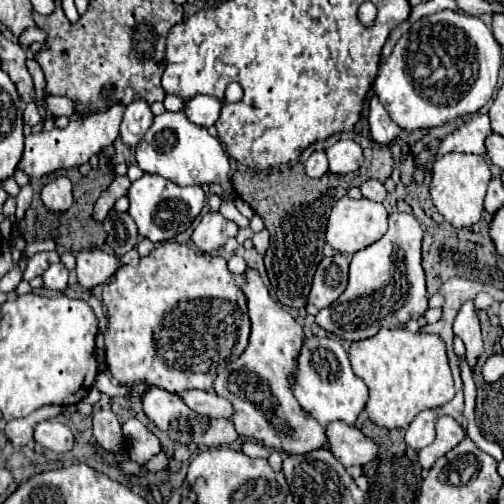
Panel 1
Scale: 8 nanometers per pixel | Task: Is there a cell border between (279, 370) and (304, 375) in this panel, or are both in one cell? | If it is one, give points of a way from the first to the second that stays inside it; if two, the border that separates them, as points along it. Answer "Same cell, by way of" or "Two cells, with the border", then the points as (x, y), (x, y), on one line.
Two cells, with the border (307, 336), (302, 343), (298, 357), (296, 357), (295, 371), (288, 379), (292, 393), (296, 396), (296, 401), (310, 415)

